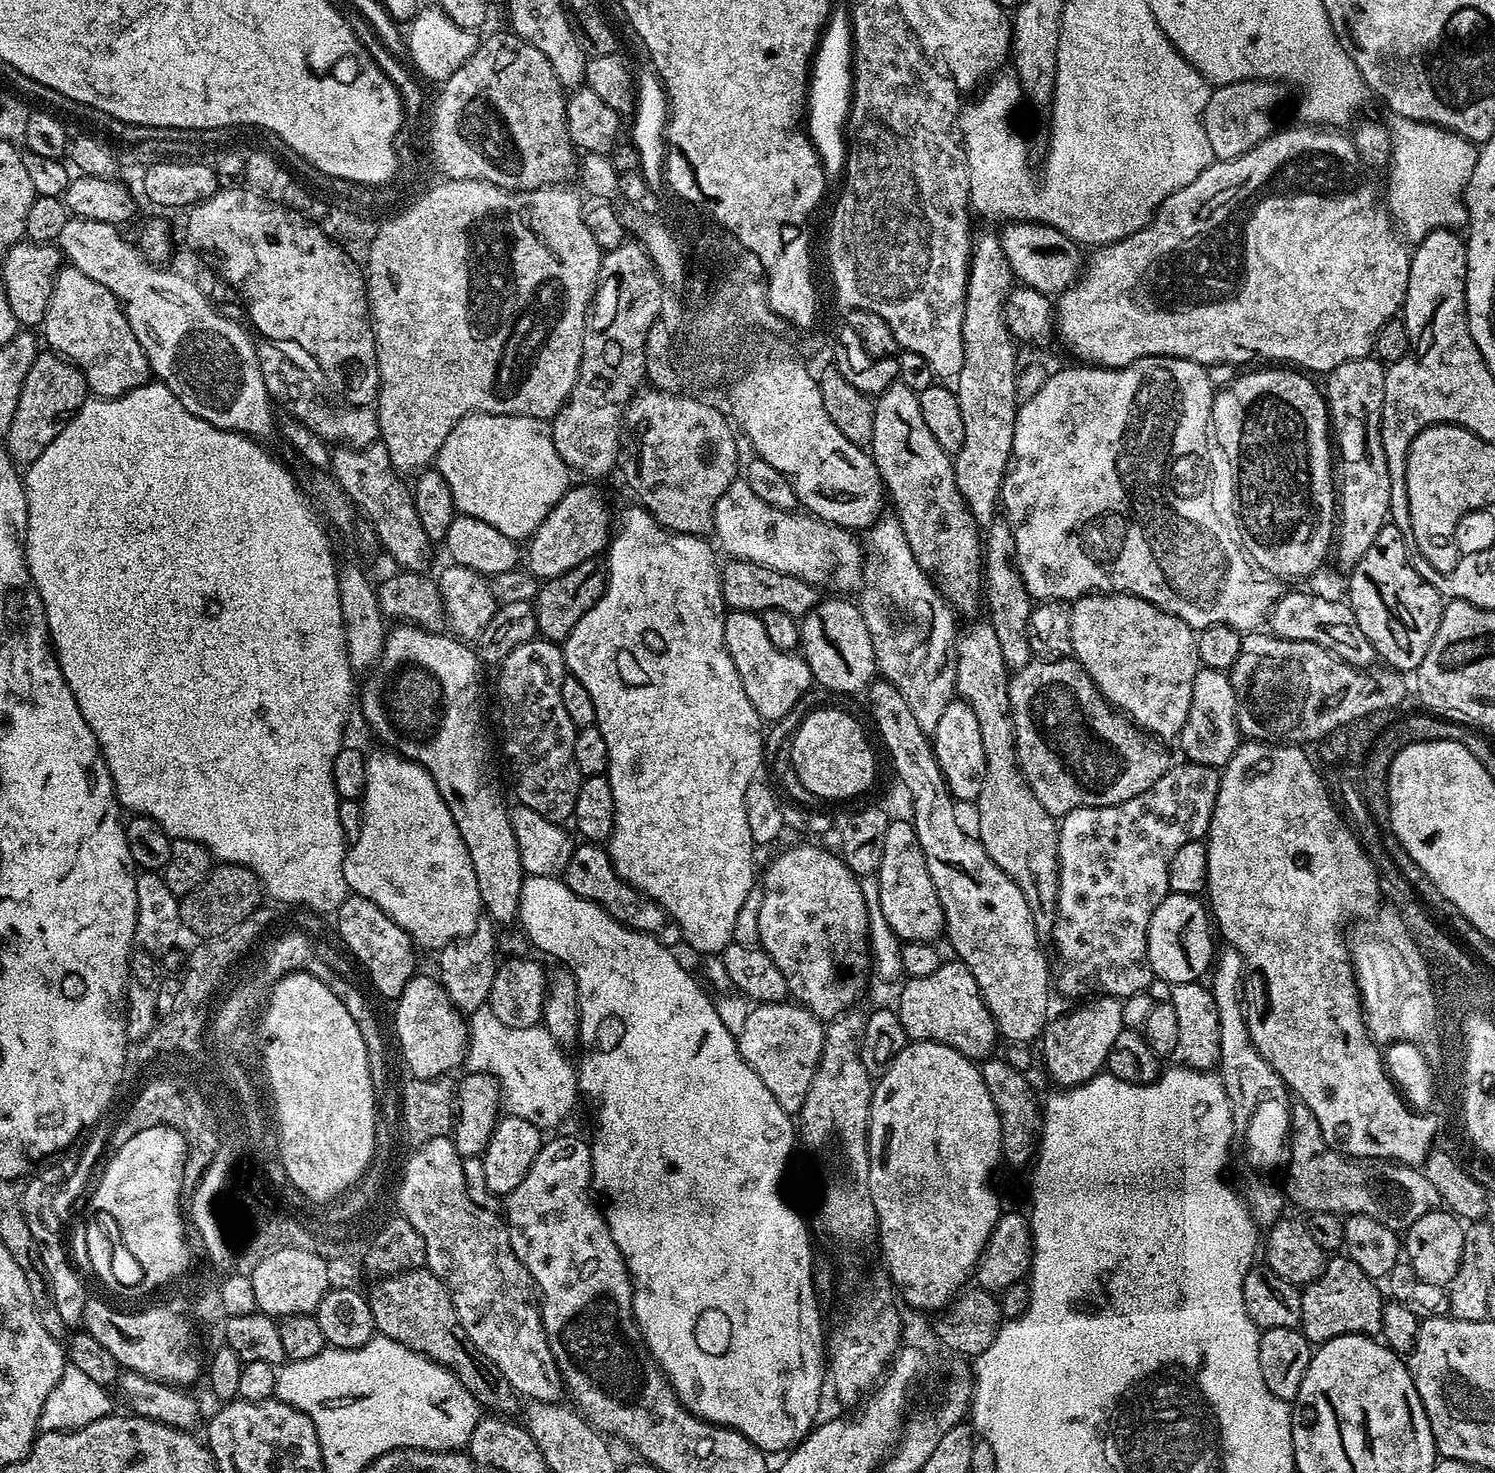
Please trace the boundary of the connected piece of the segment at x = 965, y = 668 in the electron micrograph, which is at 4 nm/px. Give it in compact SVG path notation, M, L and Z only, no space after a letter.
M981 618L965 632L963 629L956 641L956 690L959 699L965 700L978 718L978 731L982 734L983 753L986 754L982 794L974 802L974 832L988 857L1022 890L1036 918L1037 929L1048 934L1056 919L1056 887L1060 877L1058 820L1038 802L1020 772L1012 729L1009 679L1010 669L1002 662L998 634L994 634L992 623Z

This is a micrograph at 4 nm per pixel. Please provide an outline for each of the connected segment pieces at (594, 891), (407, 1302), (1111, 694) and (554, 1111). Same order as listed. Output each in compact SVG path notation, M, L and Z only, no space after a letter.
M580 842L575 845L570 854L570 862L566 862L566 870L562 877L564 885L578 898L586 898L594 902L610 918L614 918L622 926L626 926L632 932L644 932L652 936L659 944L675 949L676 943L681 943L680 927L674 922L668 911L656 900L639 892L633 884L628 884L614 870L612 859L608 857L607 847L596 842Z
M427 1267L411 1268L396 1276L377 1279L372 1292L367 1293L368 1305L374 1314L376 1331L381 1336L397 1340L415 1352L421 1352L435 1364L449 1368L470 1390L470 1394L485 1409L496 1414L512 1414L516 1408L517 1393L504 1377L488 1363L488 1359L470 1342L466 1330L452 1304L448 1288Z
M1089 594L1075 601L1070 611L1072 656L1084 667L1086 674L1090 674L1105 700L1149 736L1164 742L1168 742L1171 736L1172 739L1179 737L1190 710L1192 680L1196 677L1198 667L1197 633L1177 616L1171 616L1169 612L1163 612L1158 606L1137 596Z
M488 1004L469 1013L467 1026L465 1067L471 1073L483 1072L494 1077L499 1085L501 1105L509 1115L524 1118L537 1128L547 1130L569 1114L578 1097L578 1074L547 1028L540 1024L534 1027L506 1026L495 1017Z

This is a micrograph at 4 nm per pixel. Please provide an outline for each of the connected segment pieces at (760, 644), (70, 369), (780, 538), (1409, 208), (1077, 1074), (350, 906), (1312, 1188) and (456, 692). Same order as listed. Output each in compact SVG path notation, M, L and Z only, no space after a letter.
M729 611L724 617L724 641L726 650L742 678L742 690L750 698L750 706L760 715L761 721L780 720L800 699L808 687L813 687L812 671L803 655L783 652L766 638L766 626L762 626L755 612Z
M41 351L34 358L34 366L30 374L26 374L26 382L22 382L22 394L18 398L18 410L14 410L14 422L10 422L10 430L6 437L9 456L17 465L32 464L58 438L58 434L72 421L85 400L89 399L88 383L82 370L71 360L51 351Z
M737 478L718 498L714 510L714 536L737 560L749 560L775 572L799 576L807 584L821 586L829 580L836 588L855 589L861 583L866 567L866 552L847 528L827 524L811 514L787 508L772 508L754 490L747 479Z
M1396 116L1393 121L1390 124L1392 159L1388 161L1386 169L1388 175L1386 207L1401 237L1408 242L1419 242L1435 228L1459 229L1468 218L1466 193L1468 179L1476 165L1477 145L1473 141L1462 138L1457 132L1447 132L1436 124L1411 120L1406 116Z
M1097 995L1080 1008L1045 1025L1041 1035L1044 1064L1059 1087L1076 1087L1097 1075L1107 1063L1110 1048L1124 1031L1122 1003L1119 997Z
M355 894L345 896L334 919L340 927L340 936L344 939L345 946L364 963L373 986L384 996L399 998L417 971L417 949L414 947L414 941L383 910L374 906L374 902Z
M1293 1099L1290 1109L1286 1196L1291 1203L1293 1200L1304 1208L1305 1213L1338 1212L1345 1217L1366 1214L1387 1228L1407 1230L1422 1214L1433 1211L1441 1203L1435 1183L1419 1167L1399 1162L1357 1162L1328 1147L1306 1102Z
M401 623L393 628L396 629L393 632L391 629L385 635L384 649L374 670L367 673L369 676L364 689L361 692L359 689L358 712L360 708L365 722L384 743L381 745L385 749L416 761L426 769L430 778L434 778L438 794L442 794L462 834L462 842L466 842L466 850L478 878L478 894L483 911L497 925L508 924L511 920L513 923L520 910L520 888L524 885L526 873L518 854L518 842L514 838L510 808L504 805L504 796L496 781L492 748L488 745L488 732L484 729L484 716L480 713L481 661L475 651L455 635L428 632L424 628L417 628L415 624Z

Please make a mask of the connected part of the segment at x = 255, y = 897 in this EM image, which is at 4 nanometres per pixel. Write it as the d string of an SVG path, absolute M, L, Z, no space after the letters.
M217 863L208 877L194 886L194 890L179 897L181 925L203 938L225 936L231 928L241 924L249 914L261 907L260 896L260 880L249 868L243 868L240 864Z

